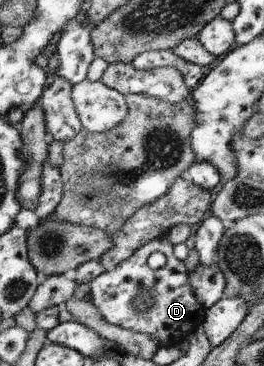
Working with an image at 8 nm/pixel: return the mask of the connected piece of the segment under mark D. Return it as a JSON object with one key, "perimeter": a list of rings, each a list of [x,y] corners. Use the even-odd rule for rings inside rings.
{"perimeter":[[[166,235],[151,240],[139,247],[129,259],[122,261],[115,269],[104,271],[88,283],[90,301],[105,321],[120,328],[147,334],[159,344],[159,347],[169,347],[186,339],[188,333],[193,332],[204,321],[207,311],[191,287],[184,261],[177,259],[173,254],[173,246]],[[157,251],[165,255],[166,263],[163,267],[152,269],[147,264],[147,259]],[[143,288],[152,293],[154,304],[149,310],[139,312],[136,309],[136,297],[140,296]]]}

